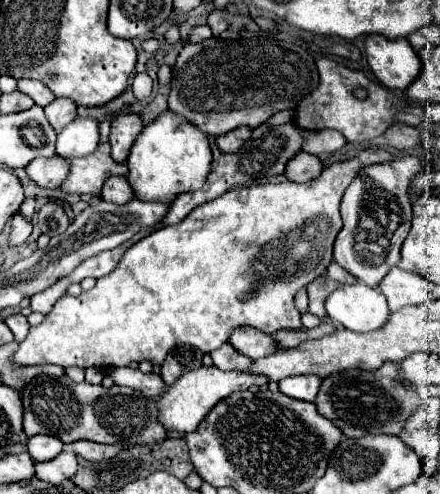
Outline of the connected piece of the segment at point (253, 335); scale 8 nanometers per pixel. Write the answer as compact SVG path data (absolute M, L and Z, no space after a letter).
M256 327L234 329L228 341L234 345L236 351L250 357L252 361L262 359L262 357L272 355L274 351L278 351L278 343L272 339L272 335L268 335L268 333L264 333Z

